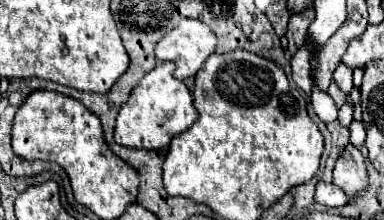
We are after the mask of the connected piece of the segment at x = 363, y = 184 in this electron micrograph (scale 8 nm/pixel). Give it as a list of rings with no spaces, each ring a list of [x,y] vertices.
[[[348,144],[342,150],[342,154],[334,166],[332,184],[338,186],[348,196],[350,202],[356,200],[368,188],[366,160],[364,160],[364,154],[356,146]]]

